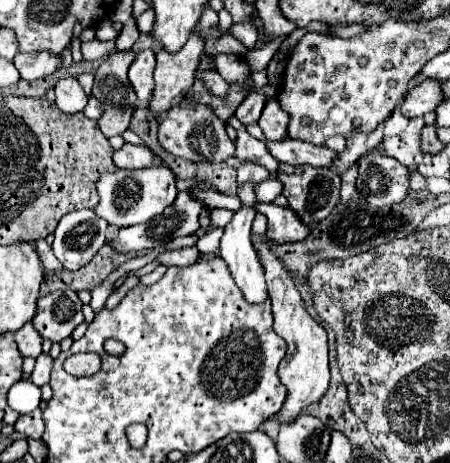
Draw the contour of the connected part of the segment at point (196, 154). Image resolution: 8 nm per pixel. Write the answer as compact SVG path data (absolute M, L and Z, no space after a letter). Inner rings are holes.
M187 98L181 104L169 108L163 120L159 120L159 144L167 152L191 162L225 162L235 152L235 144L229 140L225 128L225 122L219 120L211 108L203 104L191 104Z

